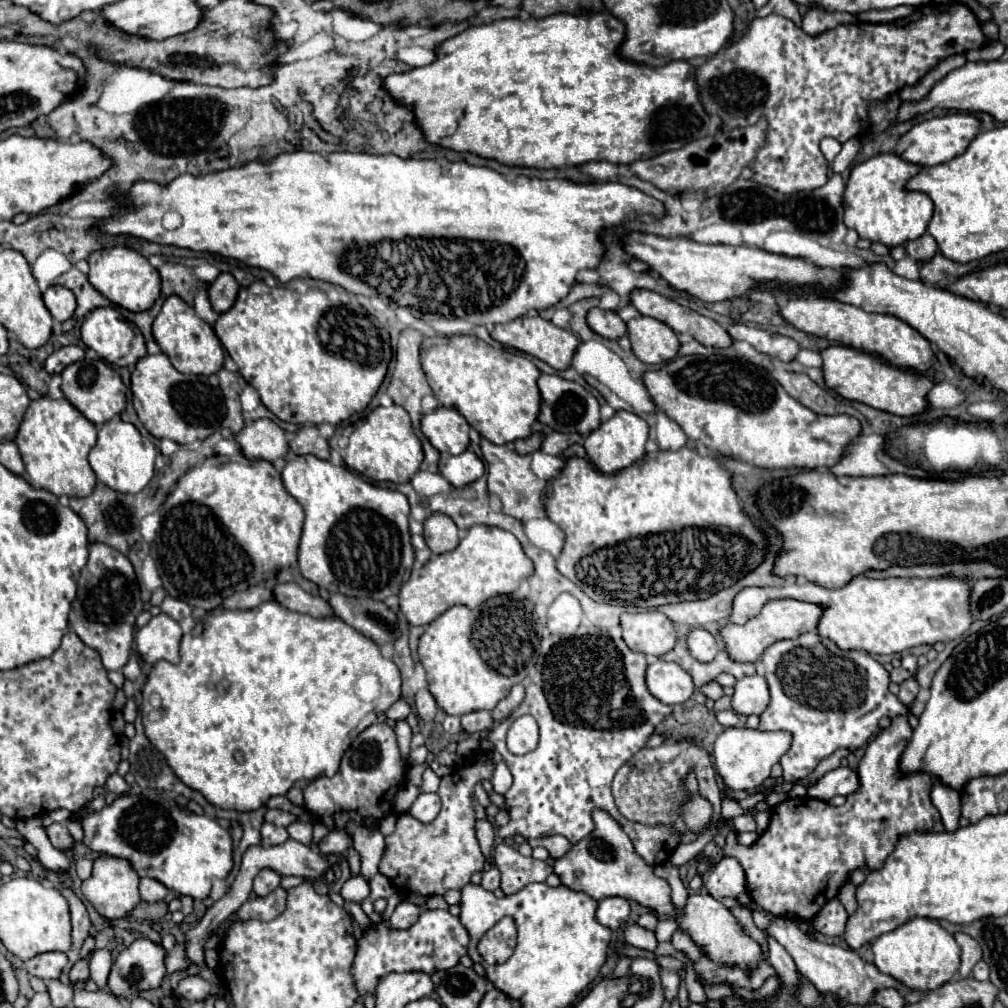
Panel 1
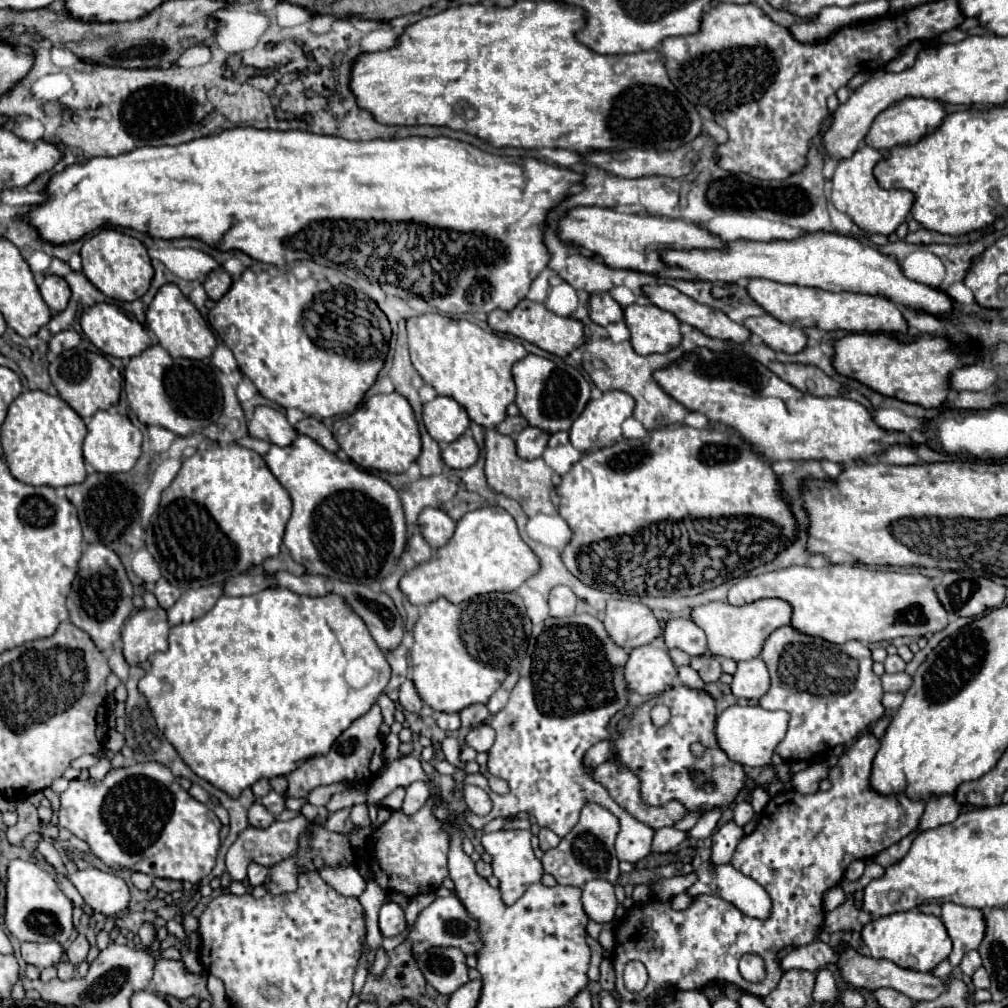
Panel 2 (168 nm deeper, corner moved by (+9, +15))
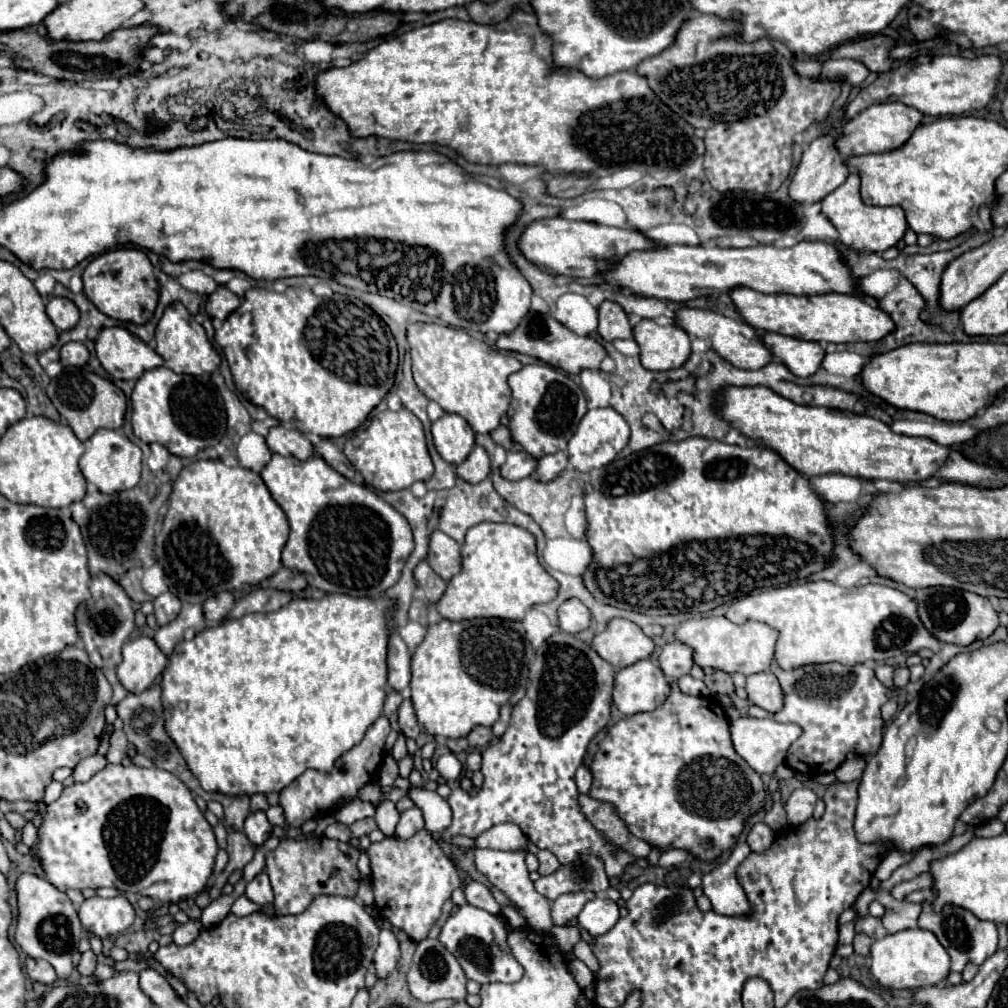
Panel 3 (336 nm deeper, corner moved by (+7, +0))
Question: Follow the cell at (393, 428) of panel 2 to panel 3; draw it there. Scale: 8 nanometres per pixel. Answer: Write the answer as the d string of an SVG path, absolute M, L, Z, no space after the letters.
M405 408L397 412L385 410L373 416L369 426L360 428L348 438L343 452L363 476L365 484L381 492L409 488L413 482L429 480L433 474L433 462L427 452L423 426L419 418Z

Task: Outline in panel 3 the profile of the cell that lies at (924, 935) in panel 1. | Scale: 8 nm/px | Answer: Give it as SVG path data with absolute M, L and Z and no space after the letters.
M923 928L901 930L895 934L887 934L881 940L871 944L871 974L881 986L899 988L899 990L913 990L913 988L927 988L943 982L949 974L951 960L945 948L939 944L933 932Z

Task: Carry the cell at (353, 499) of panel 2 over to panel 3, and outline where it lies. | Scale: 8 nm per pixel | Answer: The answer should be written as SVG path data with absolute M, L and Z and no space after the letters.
M273 454L269 464L261 472L275 502L287 514L291 534L283 550L283 566L307 576L309 584L329 594L351 594L355 598L385 594L395 580L399 580L403 564L413 550L413 534L407 518L401 516L389 502L377 496L367 486L355 486L345 476L335 472L321 456L309 460L297 460L291 456Z

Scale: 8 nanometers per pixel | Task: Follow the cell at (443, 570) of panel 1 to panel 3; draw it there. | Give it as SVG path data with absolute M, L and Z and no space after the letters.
M481 522L467 532L461 548L461 572L447 582L447 590L435 602L435 608L447 620L521 620L533 604L551 602L557 596L557 588L557 580L537 562L535 538L527 530L507 522Z

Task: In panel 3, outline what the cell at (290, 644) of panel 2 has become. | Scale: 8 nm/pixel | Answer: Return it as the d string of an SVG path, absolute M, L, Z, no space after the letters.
M329 594L321 600L303 598L291 600L287 606L269 614L247 614L239 620L225 620L217 626L209 626L199 632L189 642L179 642L169 656L169 664L163 670L161 680L161 700L165 714L165 728L171 740L175 740L181 756L187 760L193 776L199 780L205 792L221 792L227 796L253 796L257 792L269 794L279 792L287 784L291 784L299 774L313 768L319 772L329 772L339 756L359 744L367 732L367 728L381 716L385 702L385 686L387 686L387 614L391 608L391 600L379 598L353 598L347 594Z

